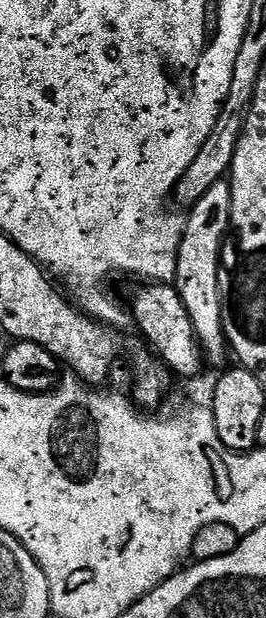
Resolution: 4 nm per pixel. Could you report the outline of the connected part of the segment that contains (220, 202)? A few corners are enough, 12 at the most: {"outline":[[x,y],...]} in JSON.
{"outline":[[214,182],[184,222],[175,287],[209,365],[227,365],[218,274],[232,185]]}

